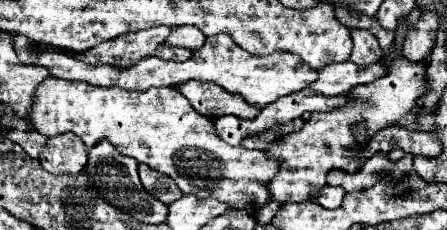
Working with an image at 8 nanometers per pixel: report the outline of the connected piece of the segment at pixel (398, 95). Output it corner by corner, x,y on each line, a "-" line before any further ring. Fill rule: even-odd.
387,53
379,61
385,69
385,75
373,83
353,87
347,95
347,103
343,107
335,107
329,113
315,113
303,125
303,129
289,133
277,139
271,147
267,147
269,155
279,155
283,159
283,171
271,183
271,197
279,203
301,203
307,199
309,193
325,185
327,173
331,169
343,169
347,173
355,173
363,167
363,149
367,143
359,143
353,127
361,121
365,123
367,141
377,131
395,125
395,121
403,119
411,113
417,101
427,93
427,61
413,63
405,59
401,53
-
353,153
353,155
347,155

